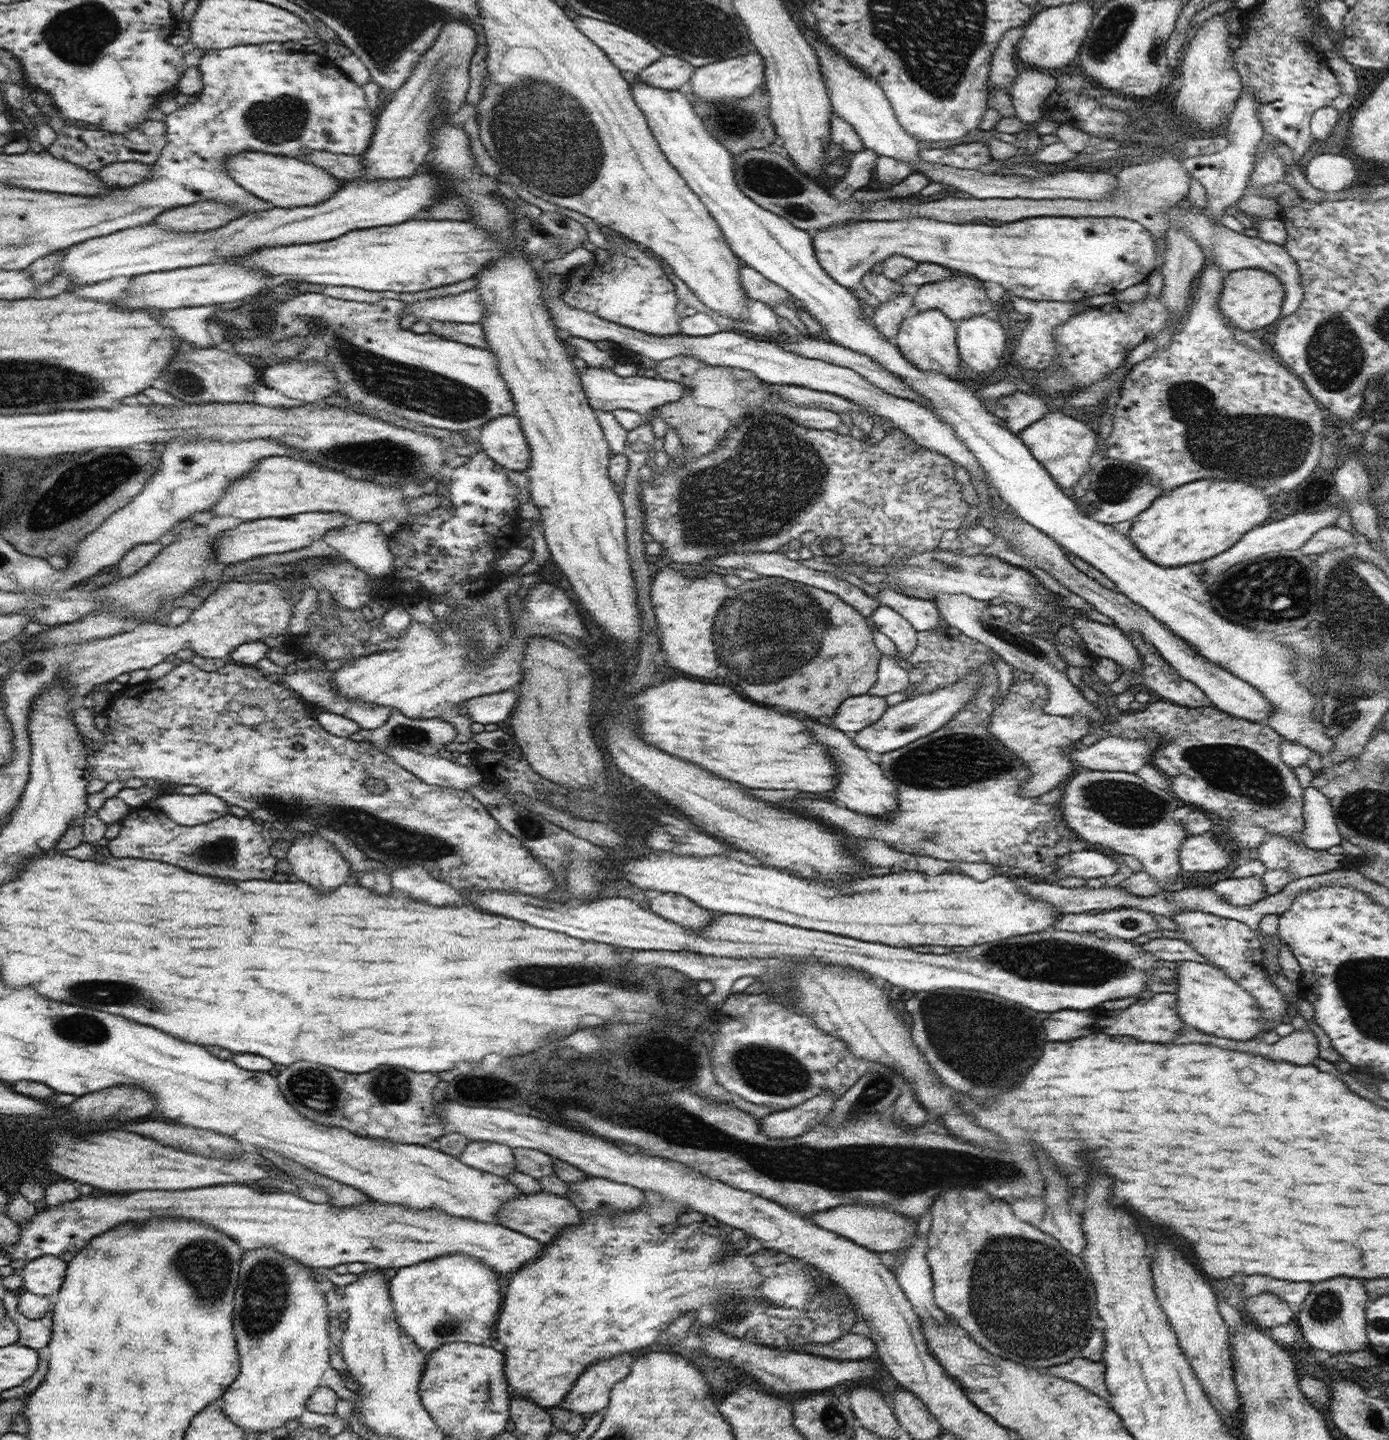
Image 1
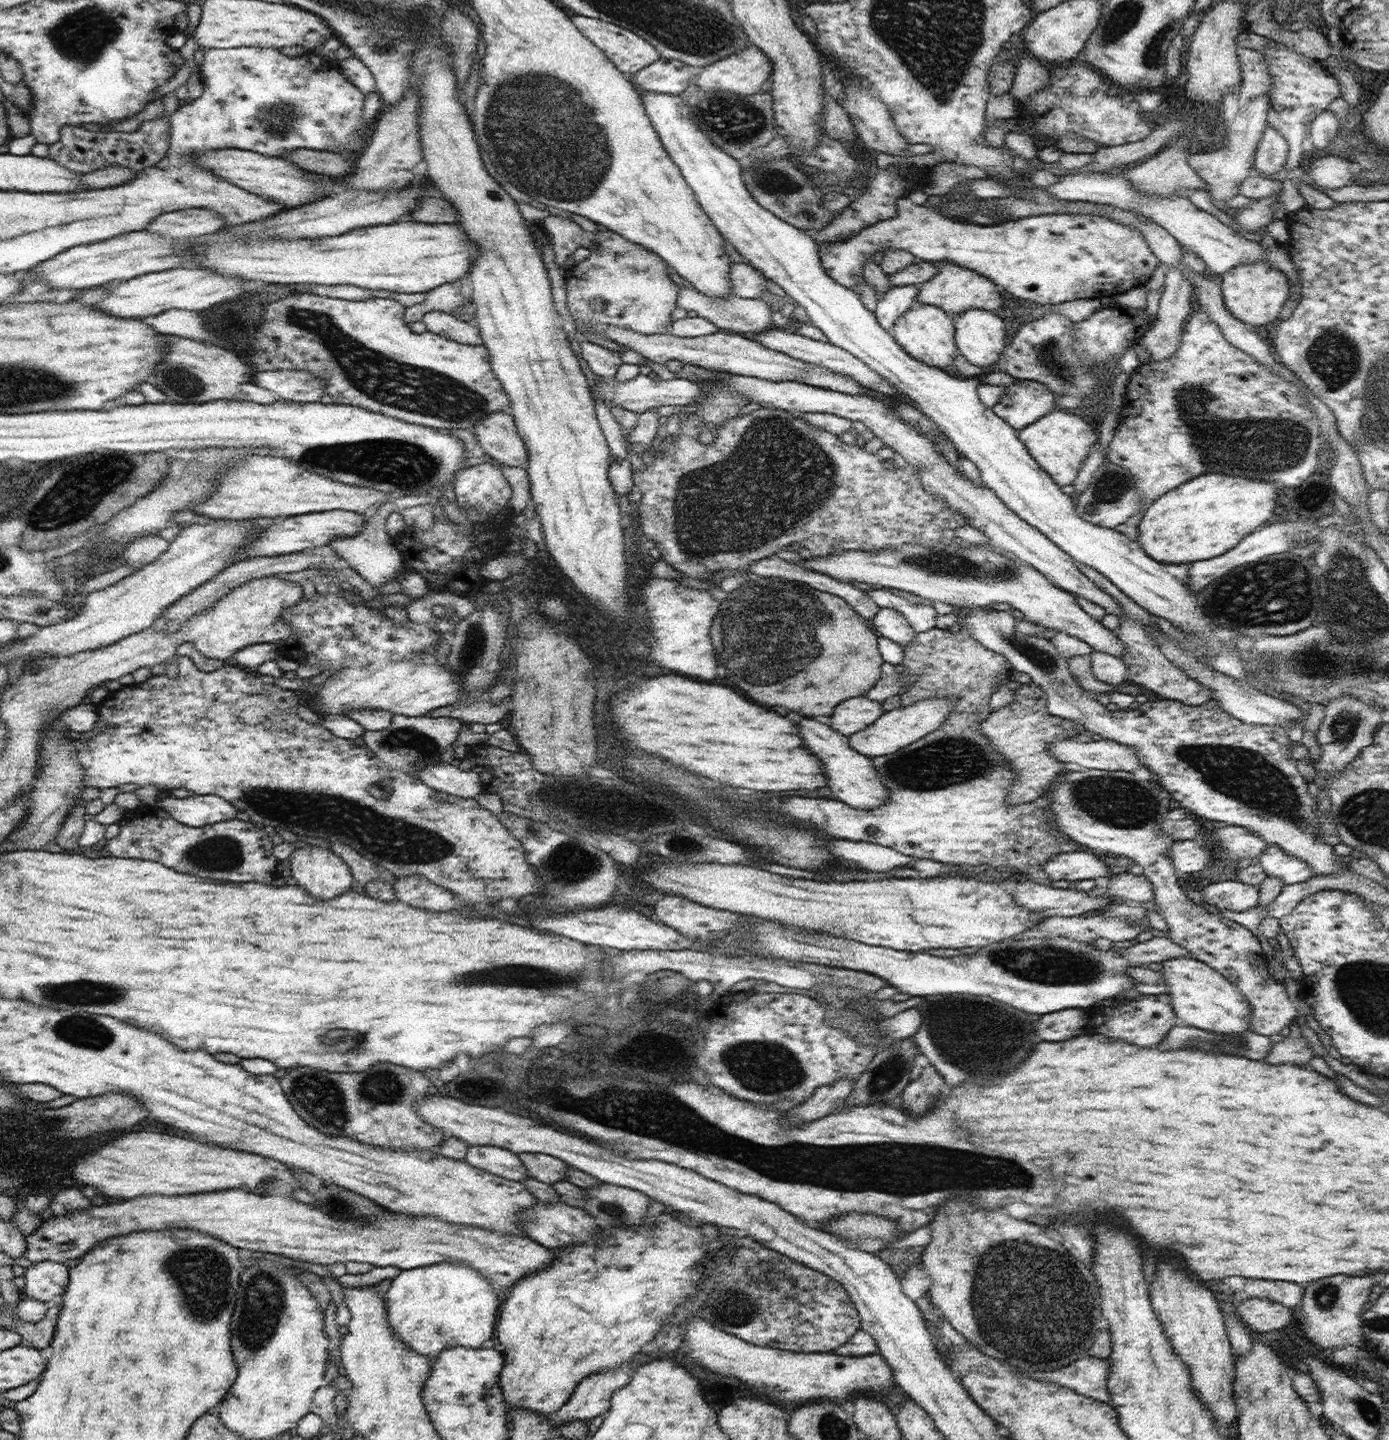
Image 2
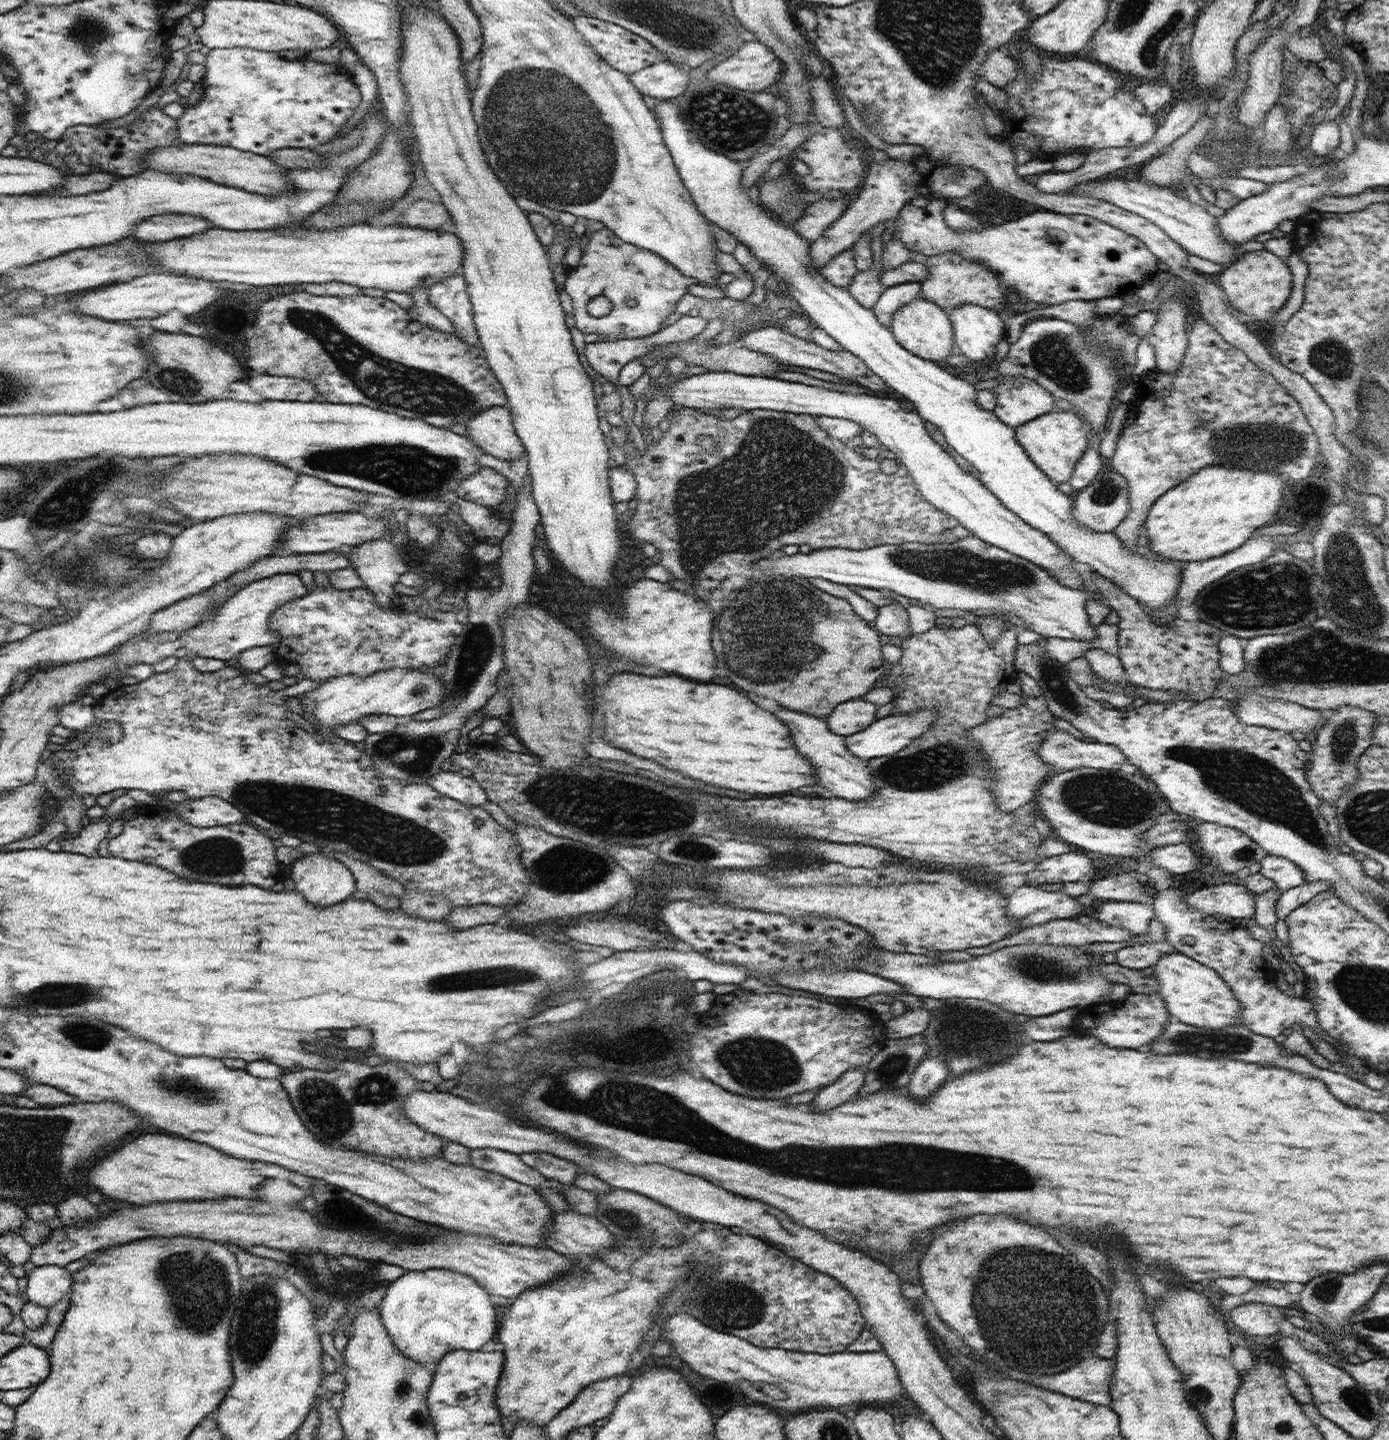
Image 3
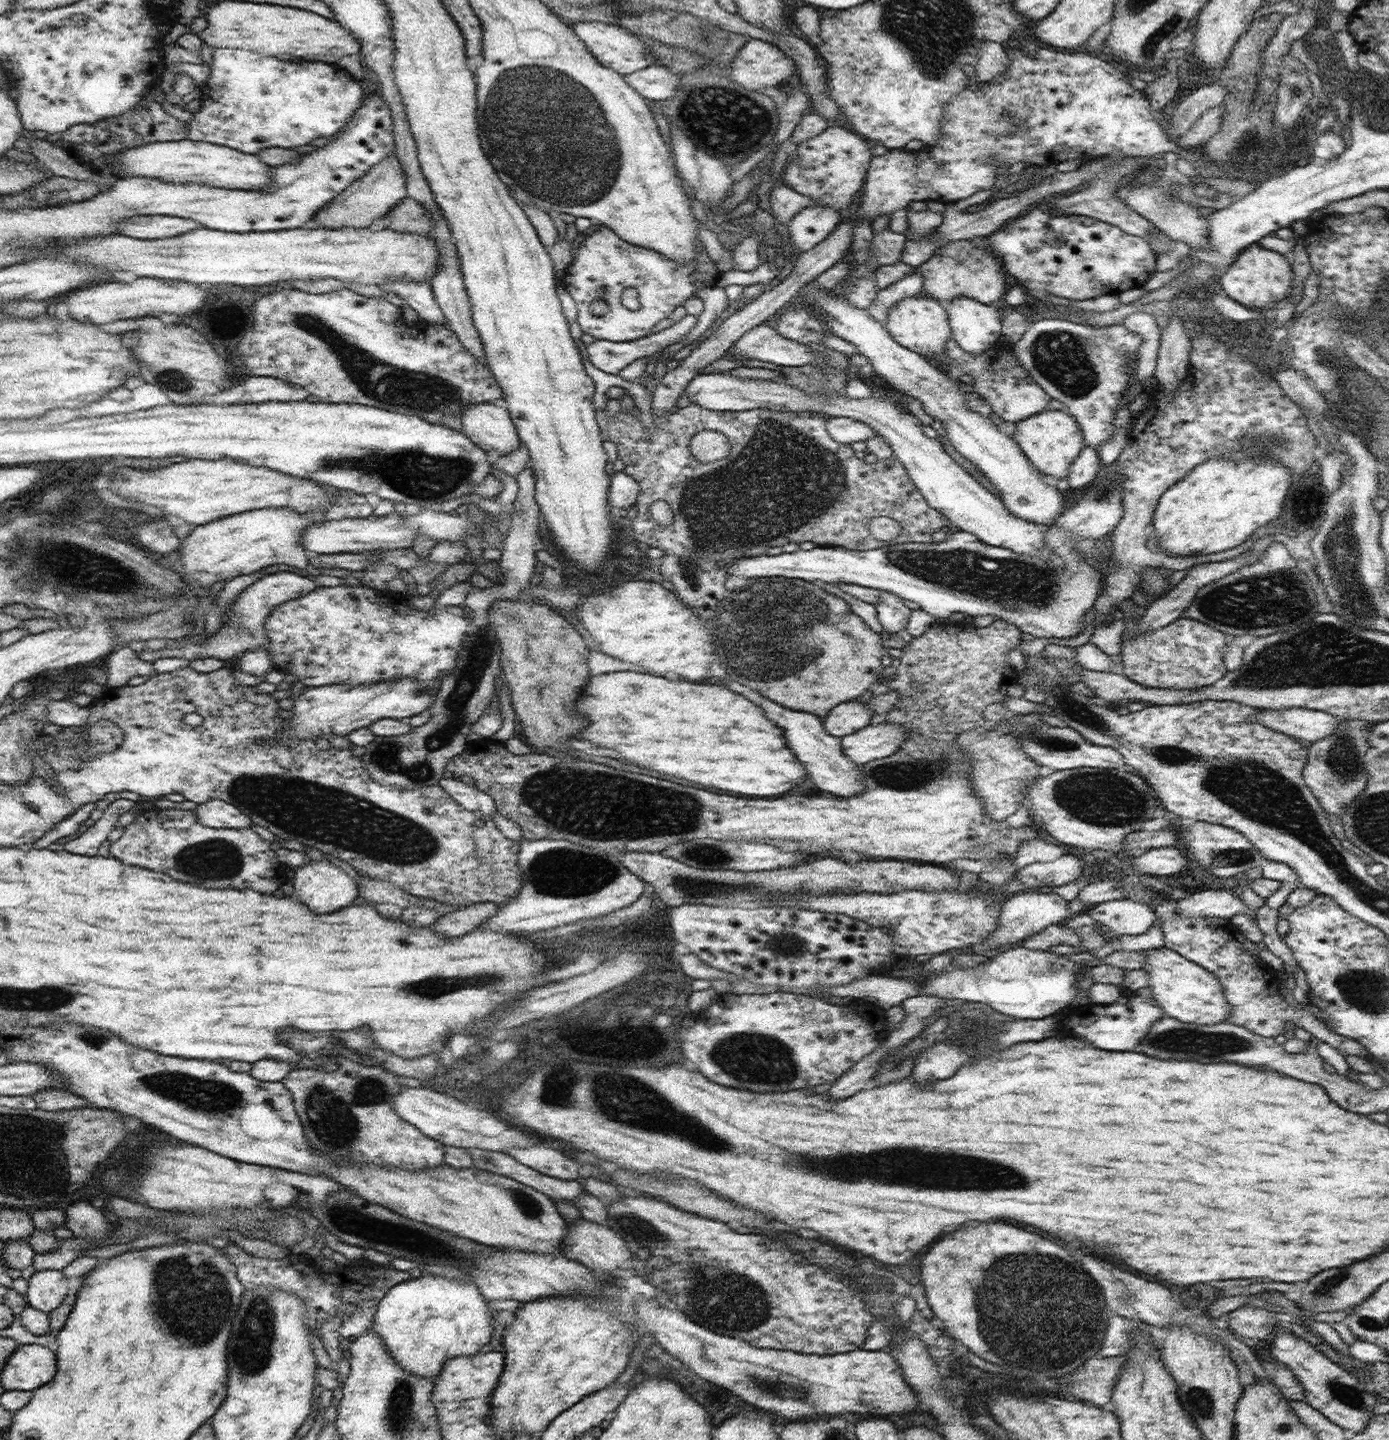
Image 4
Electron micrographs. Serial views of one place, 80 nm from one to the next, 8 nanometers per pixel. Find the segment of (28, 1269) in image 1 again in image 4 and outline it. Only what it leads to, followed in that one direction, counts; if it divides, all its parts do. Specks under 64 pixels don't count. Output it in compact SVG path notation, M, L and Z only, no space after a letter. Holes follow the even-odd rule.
M36 1270L28 1280L27 1304L46 1313L58 1308L69 1291L69 1278L61 1270Z

